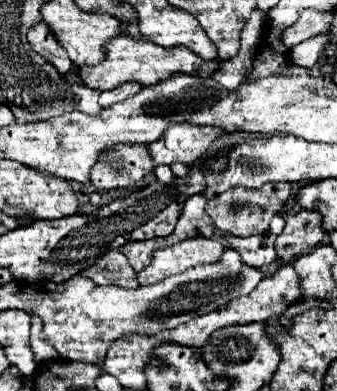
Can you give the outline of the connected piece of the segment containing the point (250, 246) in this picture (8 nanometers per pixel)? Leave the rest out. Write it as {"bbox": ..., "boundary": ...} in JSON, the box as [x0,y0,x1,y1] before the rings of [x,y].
{"bbox":[223,214,285,268],"boundary":[[[277,214],[271,220],[271,228],[265,234],[257,234],[257,236],[249,236],[249,238],[237,238],[232,234],[224,233],[223,240],[225,240],[225,246],[231,246],[241,254],[241,258],[247,266],[267,268],[277,258],[273,244],[275,244],[275,238],[279,236],[279,232],[283,230],[283,224],[285,224],[285,220]]]}

